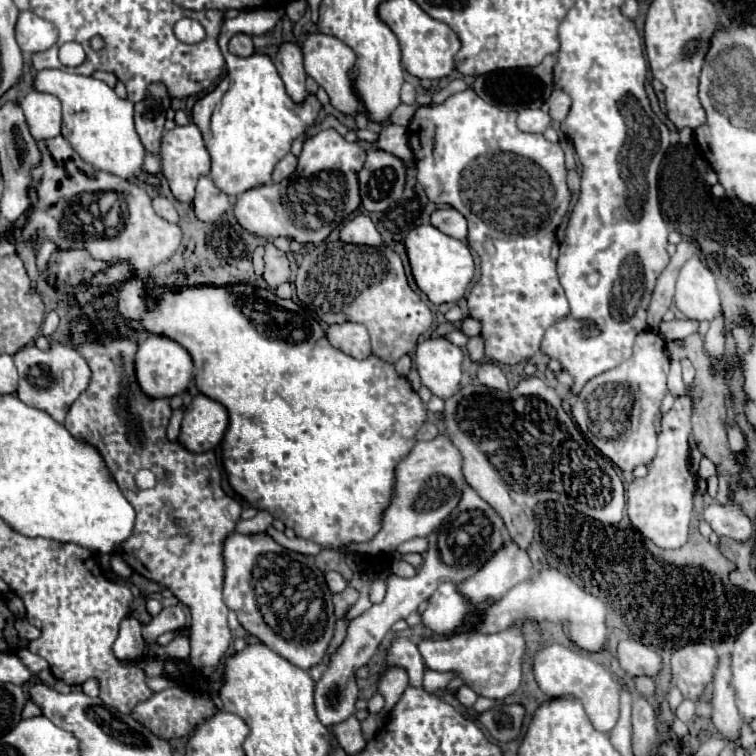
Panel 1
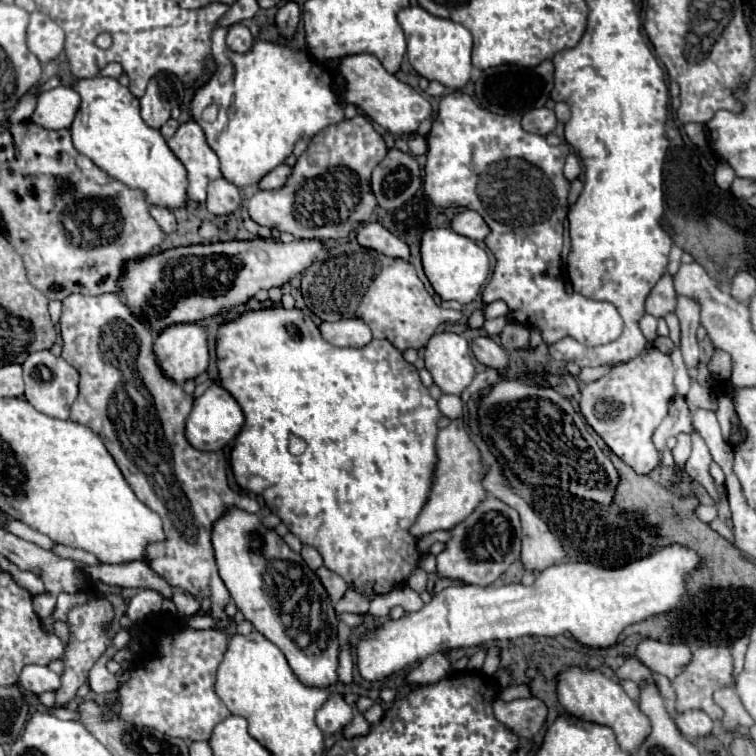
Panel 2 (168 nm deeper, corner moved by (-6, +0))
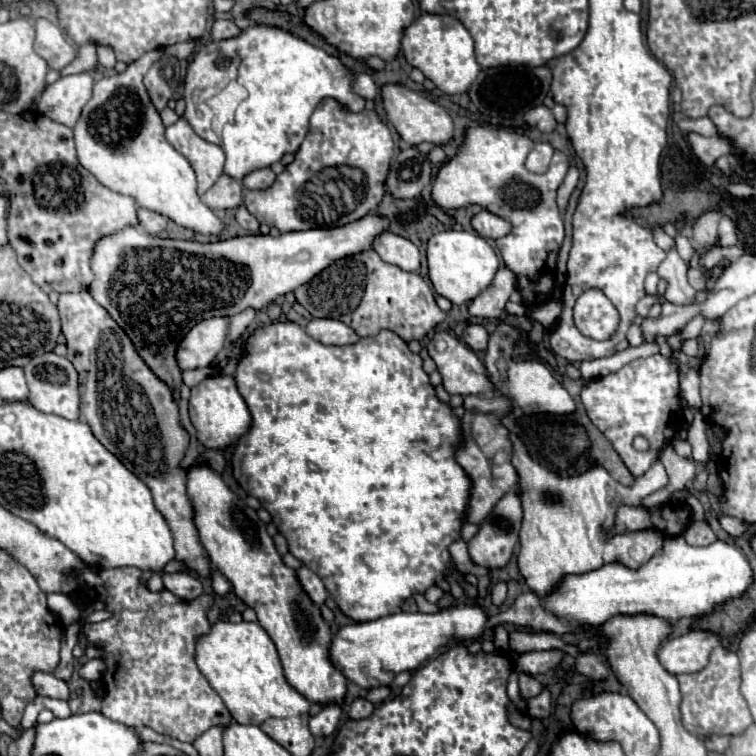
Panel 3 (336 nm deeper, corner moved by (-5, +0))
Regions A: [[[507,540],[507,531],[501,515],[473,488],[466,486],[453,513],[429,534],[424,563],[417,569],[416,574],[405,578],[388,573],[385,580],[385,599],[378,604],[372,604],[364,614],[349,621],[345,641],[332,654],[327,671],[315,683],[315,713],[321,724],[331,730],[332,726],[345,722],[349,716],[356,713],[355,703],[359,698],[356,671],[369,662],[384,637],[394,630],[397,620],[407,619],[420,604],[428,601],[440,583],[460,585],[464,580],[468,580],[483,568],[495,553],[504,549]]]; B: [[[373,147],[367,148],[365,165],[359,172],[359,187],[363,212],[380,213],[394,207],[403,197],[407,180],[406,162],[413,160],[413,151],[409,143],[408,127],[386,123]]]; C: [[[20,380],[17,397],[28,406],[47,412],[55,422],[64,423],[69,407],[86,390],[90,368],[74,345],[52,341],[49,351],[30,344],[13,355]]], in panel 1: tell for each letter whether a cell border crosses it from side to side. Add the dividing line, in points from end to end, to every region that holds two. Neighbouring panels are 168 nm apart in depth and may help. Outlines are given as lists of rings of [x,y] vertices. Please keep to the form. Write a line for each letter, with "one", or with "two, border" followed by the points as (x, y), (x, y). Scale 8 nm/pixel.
A: one
B: two, border (373, 147), (385, 149), (405, 162)
C: one

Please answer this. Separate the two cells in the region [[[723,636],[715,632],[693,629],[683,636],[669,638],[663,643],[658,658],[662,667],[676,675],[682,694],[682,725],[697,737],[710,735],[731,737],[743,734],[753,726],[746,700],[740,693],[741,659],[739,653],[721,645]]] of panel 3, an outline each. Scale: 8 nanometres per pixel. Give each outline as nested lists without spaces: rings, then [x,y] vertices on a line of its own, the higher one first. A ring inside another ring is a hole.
[[[694,628],[683,636],[665,641],[658,651],[658,658],[662,667],[676,677],[696,673],[707,666],[711,652],[721,646],[722,640],[723,636],[715,632]]]
[[[724,645],[717,646],[711,652],[707,666],[692,674],[679,674],[677,677],[682,694],[682,725],[697,737],[710,735],[731,737],[743,734],[753,726],[753,718],[746,700],[740,693],[741,659],[739,653],[727,650]]]

